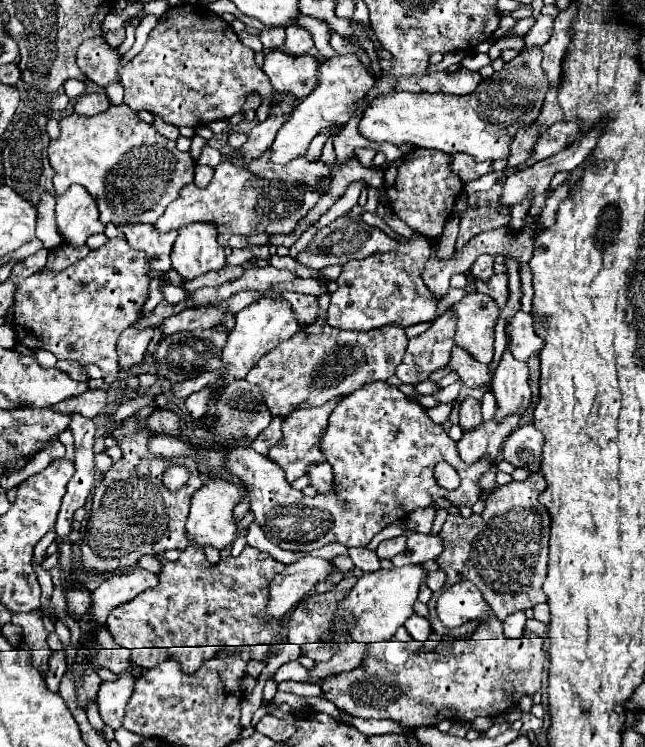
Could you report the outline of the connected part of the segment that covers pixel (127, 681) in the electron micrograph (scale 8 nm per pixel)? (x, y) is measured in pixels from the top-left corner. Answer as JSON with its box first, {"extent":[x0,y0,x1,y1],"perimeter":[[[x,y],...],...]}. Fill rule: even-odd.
{"extent":[97,674,135,730],"perimeter":[[[121,674],[117,682],[105,682],[99,690],[99,698],[97,698],[99,714],[103,722],[113,730],[121,728],[125,704],[129,702],[133,684],[135,684],[135,678],[131,674]]]}

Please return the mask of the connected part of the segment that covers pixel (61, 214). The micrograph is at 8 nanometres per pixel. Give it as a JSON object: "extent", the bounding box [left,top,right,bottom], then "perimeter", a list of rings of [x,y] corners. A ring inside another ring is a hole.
{"extent":[57,184,105,246],"perimeter":[[[77,184],[57,196],[57,222],[61,236],[71,246],[83,246],[89,236],[105,230],[99,222],[99,210],[91,194]]]}

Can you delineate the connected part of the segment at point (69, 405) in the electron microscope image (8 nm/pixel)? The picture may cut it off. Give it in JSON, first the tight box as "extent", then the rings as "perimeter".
{"extent":[51,390,107,418],"perimeter":[[[87,390],[81,396],[69,398],[65,402],[59,402],[57,406],[51,406],[55,412],[61,414],[71,414],[71,412],[79,412],[87,418],[95,418],[97,414],[103,412],[105,404],[107,404],[107,390]]]}

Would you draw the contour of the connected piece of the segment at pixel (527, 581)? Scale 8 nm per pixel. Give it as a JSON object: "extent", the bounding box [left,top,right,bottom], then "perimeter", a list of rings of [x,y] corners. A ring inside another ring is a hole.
{"extent":[437,472,551,622],"perimeter":[[[535,472],[523,482],[509,482],[493,490],[481,514],[473,514],[471,518],[449,514],[439,532],[445,550],[437,556],[439,570],[447,574],[443,588],[461,580],[473,582],[499,622],[513,612],[525,612],[547,602],[541,584],[547,576],[551,518],[537,500],[543,490],[545,478],[541,472]]]}

